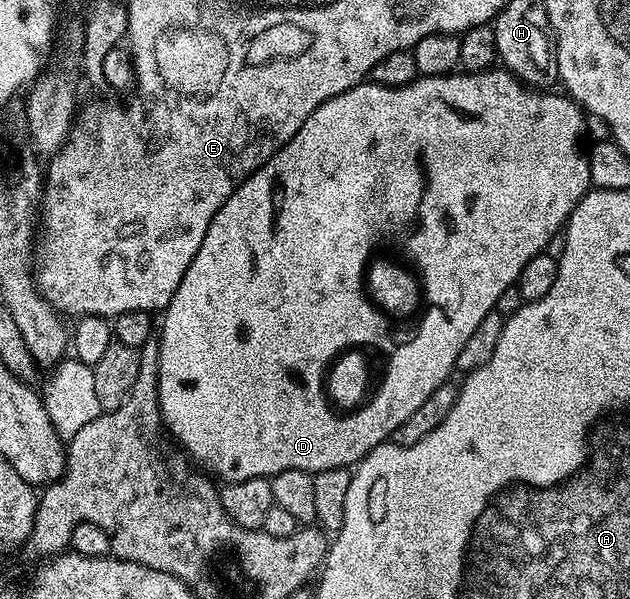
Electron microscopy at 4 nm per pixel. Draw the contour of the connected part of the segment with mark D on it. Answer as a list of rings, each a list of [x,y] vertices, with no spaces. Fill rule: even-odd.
[[[493,66],[486,72],[460,70],[446,76],[420,76],[414,82],[401,88],[365,82],[322,102],[322,106],[318,106],[318,110],[314,110],[314,114],[310,114],[310,118],[306,118],[302,126],[298,126],[298,134],[294,134],[294,138],[290,138],[290,142],[286,142],[286,146],[282,146],[275,152],[260,169],[251,172],[236,187],[234,194],[230,194],[230,198],[222,202],[218,214],[214,214],[206,230],[206,238],[202,238],[202,246],[198,246],[198,254],[194,254],[194,262],[186,266],[186,274],[182,274],[182,282],[178,282],[178,290],[174,290],[174,298],[170,298],[167,308],[163,309],[164,325],[161,328],[159,325],[158,328],[160,342],[158,398],[164,427],[177,445],[201,469],[209,473],[217,472],[222,478],[221,481],[233,484],[255,476],[271,478],[282,470],[306,470],[315,474],[331,468],[355,466],[359,464],[363,456],[370,454],[370,450],[374,450],[374,446],[383,444],[391,438],[394,430],[398,430],[398,426],[402,426],[402,422],[406,422],[406,418],[410,418],[410,414],[414,414],[414,410],[418,410],[418,406],[422,406],[422,402],[426,402],[426,398],[430,398],[430,394],[438,390],[438,386],[449,383],[451,376],[448,375],[456,368],[458,353],[461,352],[462,346],[466,346],[470,334],[474,334],[478,322],[482,322],[486,314],[494,311],[502,290],[515,285],[516,280],[522,274],[522,266],[526,266],[530,258],[545,251],[549,247],[547,244],[555,236],[557,239],[558,233],[567,225],[574,206],[578,206],[580,199],[592,188],[588,154],[585,145],[580,145],[580,139],[585,139],[586,136],[585,113],[571,96],[557,92],[556,90],[533,90],[503,67]]]

